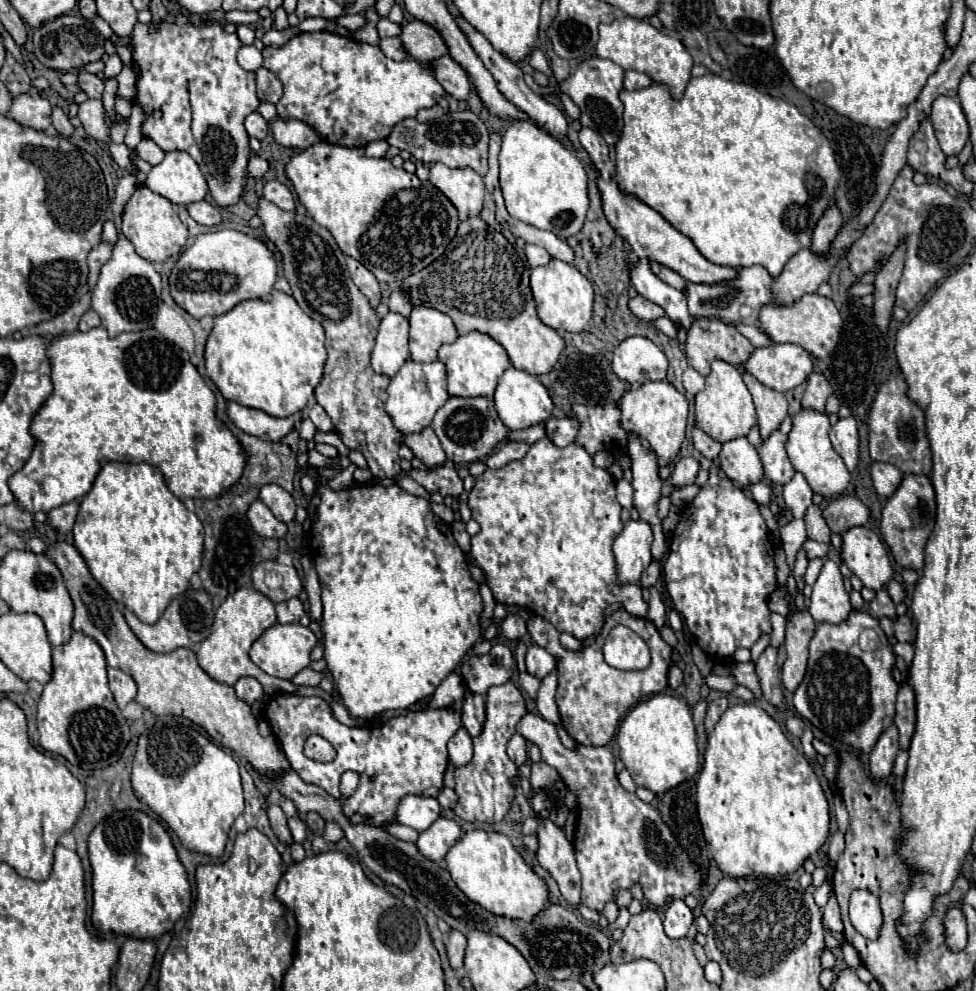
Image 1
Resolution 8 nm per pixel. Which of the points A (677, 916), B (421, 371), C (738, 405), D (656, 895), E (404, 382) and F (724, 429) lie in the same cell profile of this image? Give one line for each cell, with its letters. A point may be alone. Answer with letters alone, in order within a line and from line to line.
A
B E
C F
D

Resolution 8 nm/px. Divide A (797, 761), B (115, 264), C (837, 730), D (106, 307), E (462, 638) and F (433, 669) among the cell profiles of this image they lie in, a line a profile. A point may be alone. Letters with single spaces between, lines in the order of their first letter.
A
B D
C
E F

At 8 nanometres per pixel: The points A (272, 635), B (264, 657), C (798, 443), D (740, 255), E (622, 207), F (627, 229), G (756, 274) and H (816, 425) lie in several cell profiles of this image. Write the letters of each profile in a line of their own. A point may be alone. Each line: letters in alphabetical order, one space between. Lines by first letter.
A B
C H
D
E F
G

